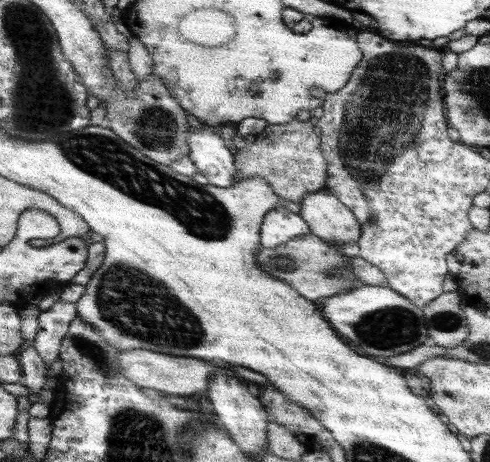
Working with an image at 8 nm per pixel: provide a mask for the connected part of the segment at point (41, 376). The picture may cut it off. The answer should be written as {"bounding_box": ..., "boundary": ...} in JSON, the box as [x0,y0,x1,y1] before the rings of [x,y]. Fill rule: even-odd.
{"bounding_box":[18,343,47,396],"boundary":[[[33,343],[25,345],[23,350],[20,351],[18,361],[22,372],[20,383],[28,389],[31,396],[36,396],[47,383],[45,361],[37,354]]]}

